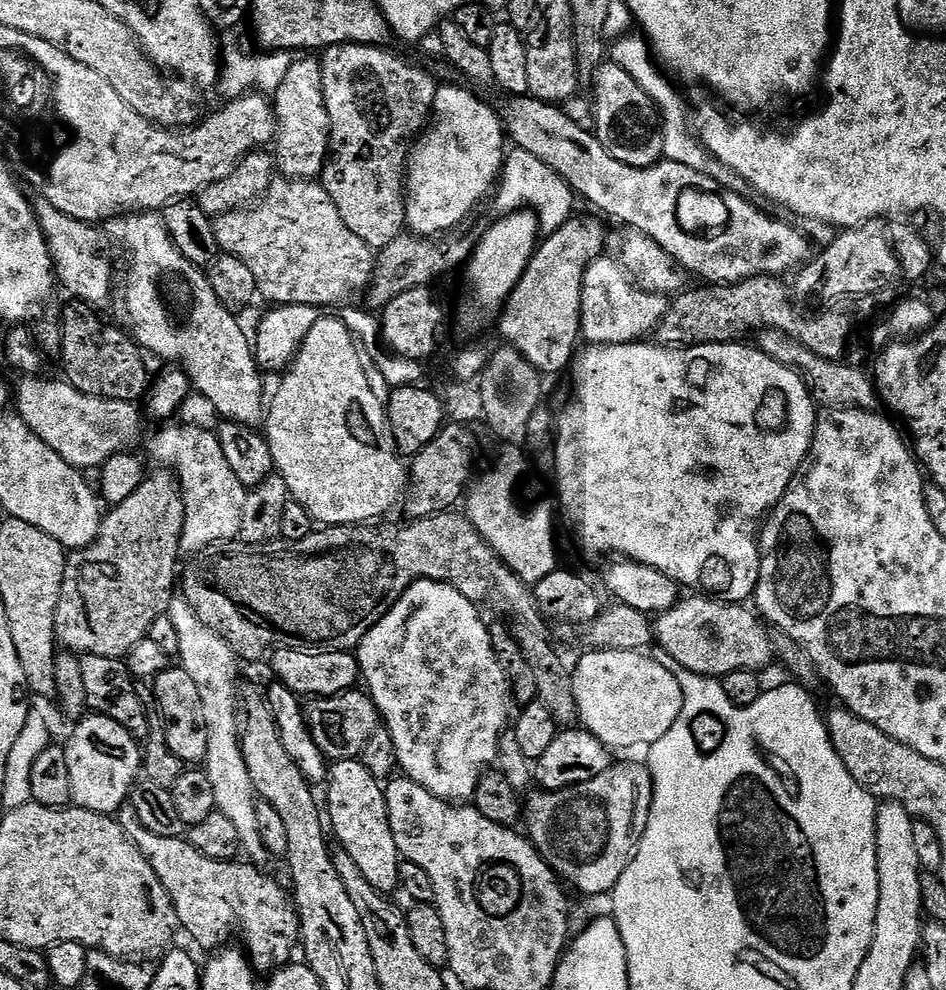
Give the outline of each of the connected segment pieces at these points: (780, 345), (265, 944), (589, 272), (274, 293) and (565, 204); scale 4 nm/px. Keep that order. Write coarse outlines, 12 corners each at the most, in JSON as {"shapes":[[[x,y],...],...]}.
{"shapes":[[[773,328],[755,347],[802,378],[824,406],[875,409],[863,367],[818,358]],[[130,802],[122,830],[202,947],[237,928],[257,973],[302,940],[289,893],[255,863],[160,837]],[[608,254],[584,272],[580,335],[631,344],[659,329],[669,301]],[[323,183],[215,217],[272,306],[351,301],[374,249]],[[513,147],[491,200],[496,218],[535,212],[541,233],[574,216],[570,185]]]}

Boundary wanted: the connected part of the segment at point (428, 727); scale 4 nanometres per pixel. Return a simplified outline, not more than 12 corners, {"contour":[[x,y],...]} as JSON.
{"contour":[[419,580],[354,655],[399,771],[468,802],[508,684],[481,609]]}

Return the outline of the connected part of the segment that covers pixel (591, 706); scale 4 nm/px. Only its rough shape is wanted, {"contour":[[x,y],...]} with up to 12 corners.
{"contour":[[585,651],[579,723],[609,750],[674,726],[682,686],[643,651]]}

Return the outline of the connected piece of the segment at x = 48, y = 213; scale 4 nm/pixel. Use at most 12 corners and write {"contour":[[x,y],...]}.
{"contour":[[47,202],[35,205],[55,275],[77,301],[112,292],[100,236]]}

